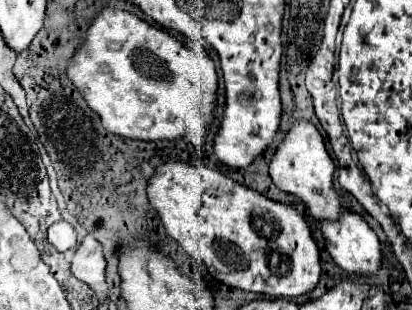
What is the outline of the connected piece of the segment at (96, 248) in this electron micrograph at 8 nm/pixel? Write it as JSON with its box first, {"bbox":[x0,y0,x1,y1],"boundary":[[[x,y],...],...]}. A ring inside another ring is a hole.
{"bbox":[70,235,106,287],"boundary":[[[86,235],[74,253],[70,265],[72,275],[90,287],[98,287],[104,283],[104,269],[106,269],[106,261],[100,243],[94,241],[94,237]]]}

